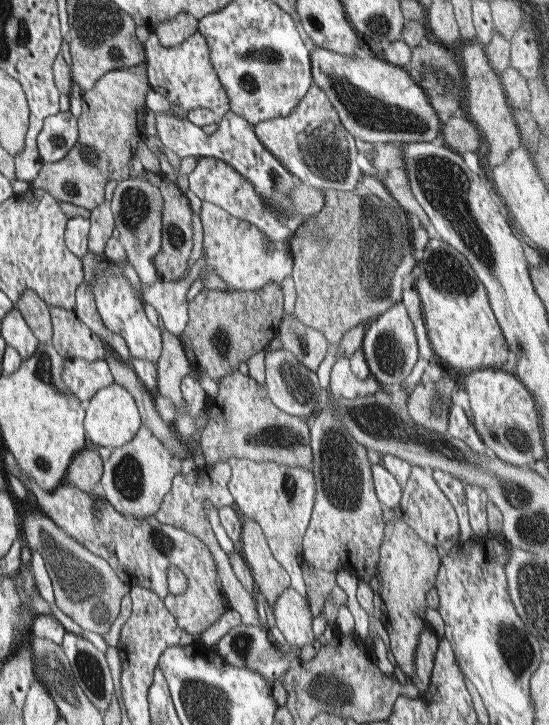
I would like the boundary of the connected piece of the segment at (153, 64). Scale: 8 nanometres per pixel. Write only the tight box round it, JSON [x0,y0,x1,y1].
[143,30,230,117]

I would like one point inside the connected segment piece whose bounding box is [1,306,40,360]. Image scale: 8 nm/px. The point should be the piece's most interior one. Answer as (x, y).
(16, 333)

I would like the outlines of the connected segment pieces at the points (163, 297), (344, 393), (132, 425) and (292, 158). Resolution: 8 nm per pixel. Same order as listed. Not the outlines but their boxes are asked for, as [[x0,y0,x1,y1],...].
[[143,253,206,337],[327,357,379,399],[83,383,141,450],[253,83,363,191]]

